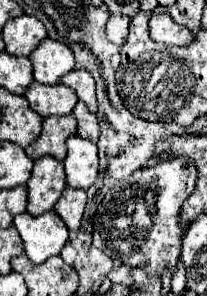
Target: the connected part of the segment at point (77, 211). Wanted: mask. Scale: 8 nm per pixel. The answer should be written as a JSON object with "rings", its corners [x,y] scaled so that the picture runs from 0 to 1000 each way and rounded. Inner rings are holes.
{"rings":[[[314,628],[295,669],[266,689],[266,716],[295,730],[295,743],[314,750],[314,764],[333,770],[333,784],[372,784],[391,736],[401,736],[401,709],[411,709],[411,642],[382,635],[333,635]]]}

